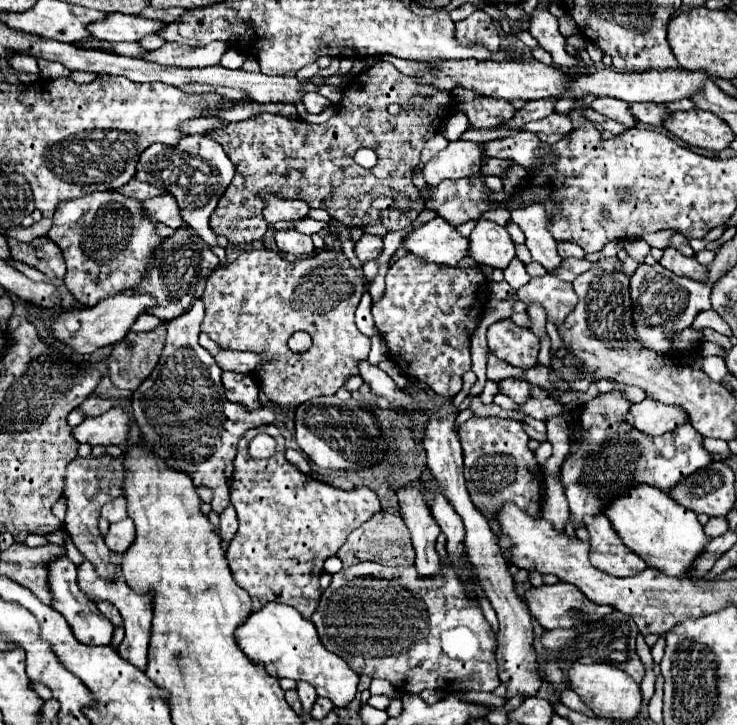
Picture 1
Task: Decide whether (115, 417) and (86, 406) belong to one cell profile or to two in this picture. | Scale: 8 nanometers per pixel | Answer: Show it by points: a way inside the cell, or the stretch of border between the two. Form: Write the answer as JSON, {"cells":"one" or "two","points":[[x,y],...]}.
{"cells":"two","points":[[86,418],[101,416],[104,412],[108,412],[110,408],[118,404]]}

